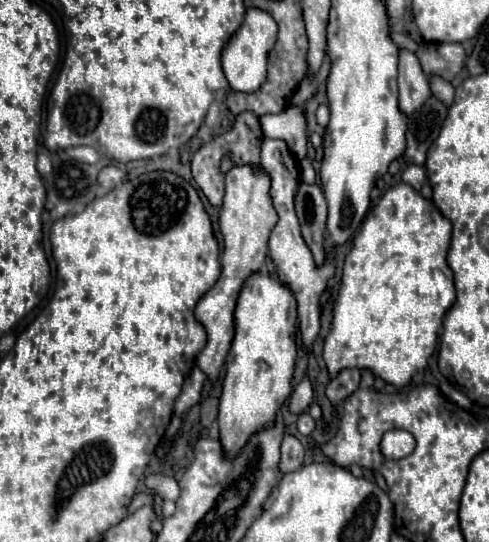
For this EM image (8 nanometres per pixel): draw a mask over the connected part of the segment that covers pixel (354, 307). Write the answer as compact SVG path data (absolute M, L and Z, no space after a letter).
M399 183L379 199L343 263L333 327L323 349L329 379L345 368L358 368L369 369L395 387L422 383L443 317L455 301L453 271L447 265L449 245L451 223L411 185Z

